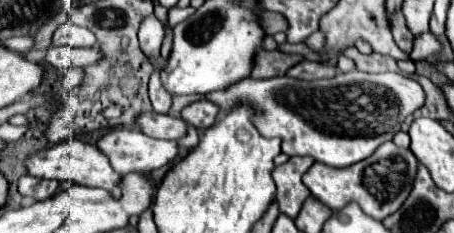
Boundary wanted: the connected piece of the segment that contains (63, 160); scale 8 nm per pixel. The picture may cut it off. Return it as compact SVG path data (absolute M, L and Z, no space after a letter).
M67 139L65 143L47 147L27 159L27 171L39 179L57 179L57 181L71 181L77 185L87 185L87 187L101 187L107 189L111 195L119 197L123 191L119 189L119 179L121 175L113 171L109 159L89 143L83 143L79 139Z

